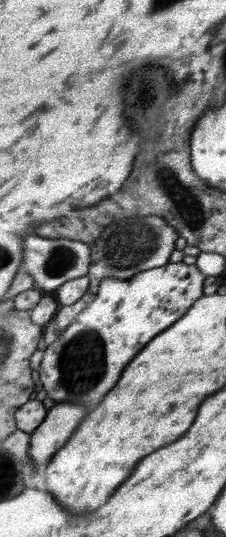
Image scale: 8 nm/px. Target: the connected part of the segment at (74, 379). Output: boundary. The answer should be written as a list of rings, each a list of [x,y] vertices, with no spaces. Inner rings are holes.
[[[180,262],[168,263],[160,268],[140,272],[129,279],[104,278],[98,287],[98,293],[90,304],[84,306],[72,324],[68,325],[62,334],[44,349],[44,355],[38,368],[38,379],[43,384],[48,397],[56,403],[86,404],[92,408],[104,398],[104,394],[116,384],[124,366],[150,342],[158,332],[172,326],[180,320],[196,300],[204,296],[204,280],[206,280],[195,264]]]

